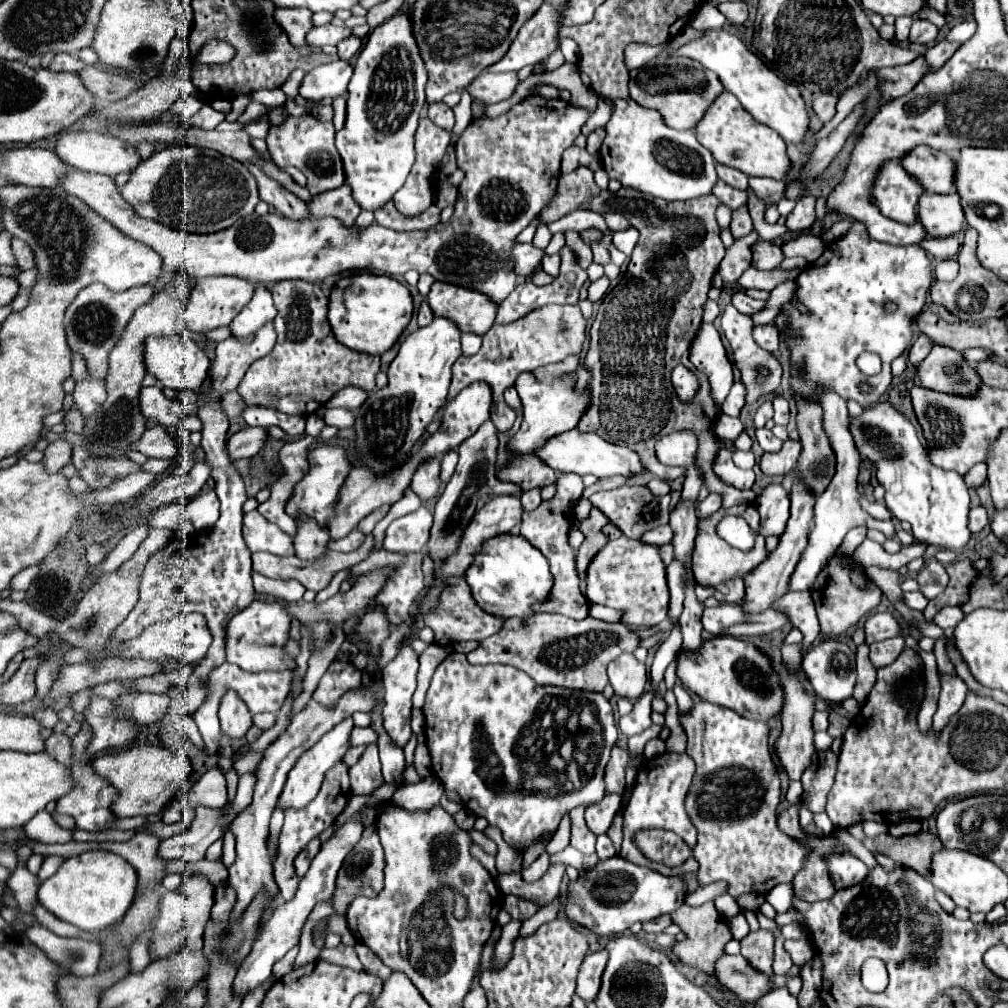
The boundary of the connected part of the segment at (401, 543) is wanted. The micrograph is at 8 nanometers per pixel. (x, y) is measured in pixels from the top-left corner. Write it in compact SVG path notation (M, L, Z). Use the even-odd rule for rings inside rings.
M426 507L408 513L390 523L383 540L383 548L390 552L418 553L426 547L430 527L432 527L432 513Z

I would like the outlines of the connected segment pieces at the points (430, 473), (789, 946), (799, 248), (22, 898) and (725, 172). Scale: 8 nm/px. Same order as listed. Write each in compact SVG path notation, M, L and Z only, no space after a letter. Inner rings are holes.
M438 459L426 461L426 465L422 465L422 469L418 469L418 473L414 473L414 481L410 487L420 497L420 501L430 501L432 497L436 497L436 493L440 489L438 465L440 465Z
M784 941L784 949L792 955L794 965L802 967L814 957L814 947L810 941Z
M800 234L783 244L781 249L785 258L802 256L809 263L813 263L825 251L826 244L819 236Z
M18 865L18 869L8 879L8 887L12 889L22 913L26 915L32 915L32 909L36 905L38 885L40 885L38 875L32 875L24 865Z
M716 163L716 173L718 173L718 177L720 177L722 181L726 181L728 185L732 185L732 187L736 187L736 189L746 189L746 187L748 187L748 177L746 177L746 173L742 173L742 171L738 171L738 169L730 169L730 167L722 165L722 163Z

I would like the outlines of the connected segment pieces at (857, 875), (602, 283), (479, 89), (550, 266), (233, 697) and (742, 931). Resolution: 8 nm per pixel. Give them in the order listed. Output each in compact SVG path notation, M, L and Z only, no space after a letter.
M828 853L824 855L824 861L828 865L828 873L836 889L842 889L846 885L856 885L858 881L866 879L868 867L850 853Z
M602 275L598 281L594 281L590 287L588 287L588 299L590 301L598 301L604 297L604 293L608 291L608 285L610 285L610 279L606 275Z
M482 73L478 75L466 91L470 93L472 101L480 101L484 107L508 99L518 85L516 73L502 73L502 75L492 75L492 73Z
M558 254L544 255L541 261L541 267L546 273L552 275L554 278L559 275L561 259Z
M226 693L226 697L222 697L218 715L222 723L222 733L232 739L244 739L246 731L252 727L252 715L246 705L238 701L236 693Z
M738 915L738 917L734 917L734 919L730 919L730 929L732 929L732 933L734 933L734 939L742 939L750 929L748 929L748 923L746 923L746 919L744 919L744 915Z

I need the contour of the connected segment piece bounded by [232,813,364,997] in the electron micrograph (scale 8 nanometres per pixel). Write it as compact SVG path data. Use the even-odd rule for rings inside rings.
M358 813L352 815L344 827L332 835L320 849L320 853L314 857L312 861L312 867L310 871L306 873L306 877L302 877L300 881L300 887L296 891L296 895L286 901L284 905L278 905L274 907L274 911L270 913L268 921L262 925L260 929L260 935L256 937L256 943L254 943L254 949L250 953L250 957L246 957L246 961L240 965L236 977L234 977L234 983L232 983L232 991L234 995L240 995L240 997L246 997L250 991L254 991L258 985L262 985L270 975L272 975L272 965L276 961L280 961L292 947L296 947L300 943L300 935L302 935L302 927L304 927L304 921L306 917L310 915L312 907L318 903L318 901L324 901L324 899L330 899L332 893L334 893L334 881L336 881L336 873L344 861L344 857L350 853L350 849L356 845L356 841L360 841L362 837L362 831L364 827L360 825L358 821Z

